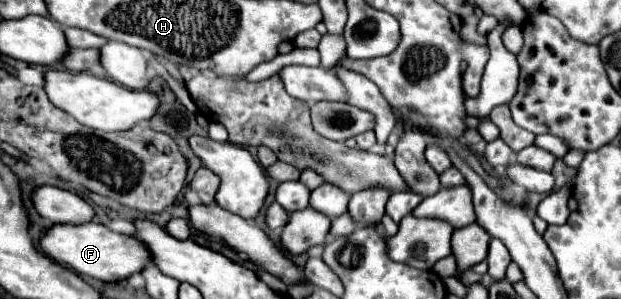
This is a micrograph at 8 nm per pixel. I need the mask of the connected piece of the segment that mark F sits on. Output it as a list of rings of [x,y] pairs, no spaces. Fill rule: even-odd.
[[[93,221],[81,225],[55,223],[45,229],[45,233],[39,239],[39,245],[57,263],[71,267],[79,275],[87,275],[107,283],[127,279],[129,275],[141,271],[149,261],[149,251],[141,241],[137,241],[135,237],[115,233],[109,227]]]

